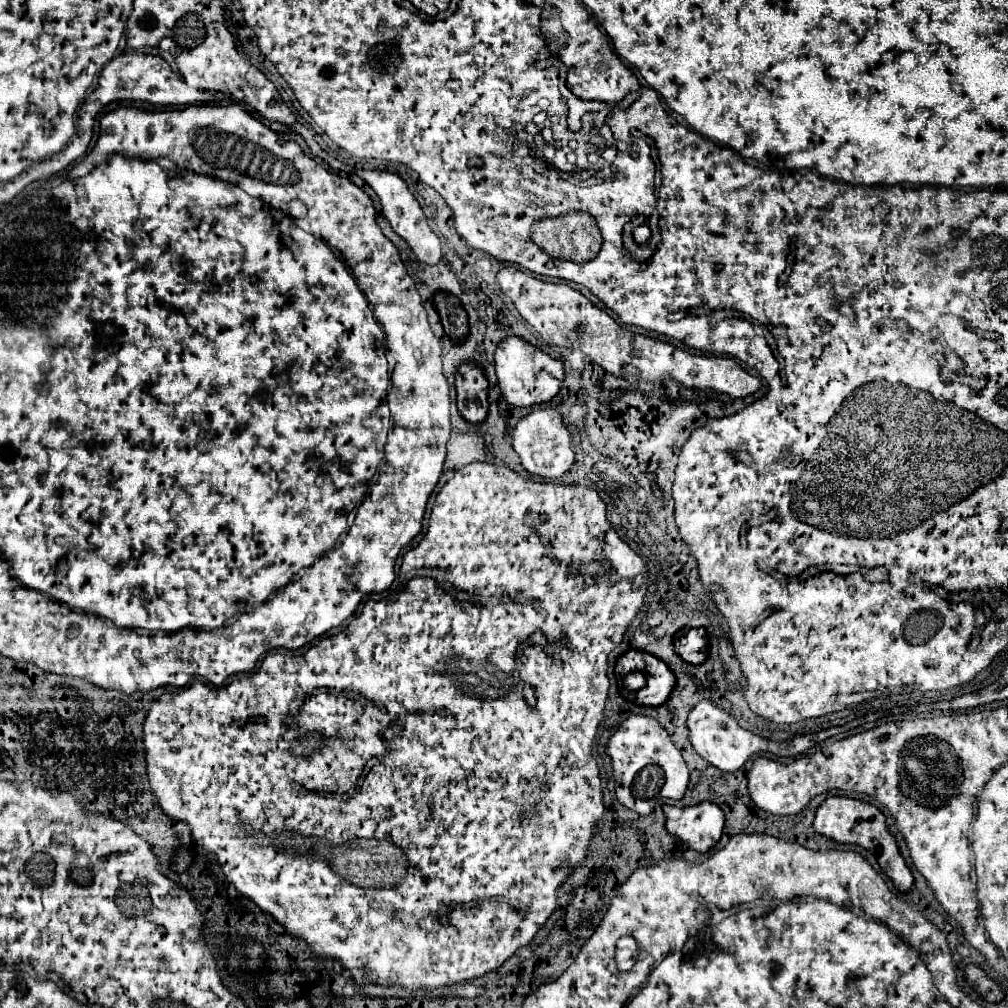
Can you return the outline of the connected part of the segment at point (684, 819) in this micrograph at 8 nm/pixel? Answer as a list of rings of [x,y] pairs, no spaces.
[[[698,803],[694,807],[664,805],[666,831],[680,839],[688,849],[706,853],[716,845],[724,827],[724,813],[714,803]]]

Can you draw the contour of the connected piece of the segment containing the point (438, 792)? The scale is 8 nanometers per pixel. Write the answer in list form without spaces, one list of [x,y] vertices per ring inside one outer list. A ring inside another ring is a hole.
[[[470,463],[470,465],[466,465],[466,467],[464,467],[464,469],[460,469],[460,471],[456,471],[456,473],[454,473],[454,477],[452,477],[452,479],[450,479],[450,481],[448,481],[448,483],[446,483],[446,485],[444,485],[444,487],[442,487],[442,489],[440,489],[440,493],[438,493],[438,495],[436,495],[436,499],[434,499],[434,505],[432,505],[432,513],[430,513],[430,519],[428,519],[428,531],[426,531],[426,535],[424,535],[424,538],[423,538],[423,539],[422,539],[422,541],[420,541],[420,545],[417,545],[417,547],[414,547],[414,549],[410,549],[410,551],[407,551],[407,552],[406,552],[406,553],[405,553],[405,554],[404,554],[404,556],[403,556],[403,558],[402,558],[402,565],[401,565],[401,568],[400,568],[400,573],[399,573],[399,576],[398,576],[398,583],[397,583],[397,586],[396,586],[396,579],[395,579],[395,580],[394,580],[394,582],[393,582],[393,584],[392,584],[392,585],[391,585],[391,591],[390,591],[390,588],[389,588],[389,589],[388,589],[388,590],[386,590],[386,598],[383,598],[383,599],[381,599],[381,600],[378,600],[378,601],[375,601],[375,600],[372,600],[372,599],[368,599],[368,600],[367,600],[367,601],[366,601],[366,602],[365,602],[365,601],[363,601],[363,604],[364,604],[364,611],[362,611],[362,613],[360,613],[360,615],[358,615],[358,617],[354,617],[354,619],[352,619],[352,621],[350,621],[350,625],[348,625],[348,627],[346,627],[346,629],[344,629],[344,631],[340,631],[340,633],[338,633],[338,635],[332,635],[332,637],[322,637],[322,639],[320,639],[320,641],[318,641],[318,643],[316,643],[316,645],[312,645],[312,647],[310,647],[310,649],[308,649],[308,653],[304,653],[304,655],[294,655],[294,657],[290,657],[290,655],[278,655],[278,653],[276,653],[276,655],[274,655],[274,653],[270,653],[270,655],[266,655],[266,659],[264,659],[264,661],[262,661],[262,667],[260,667],[260,671],[258,671],[258,673],[254,673],[254,675],[248,675],[248,677],[244,677],[244,679],[234,679],[234,681],[232,681],[232,683],[230,683],[230,685],[226,685],[226,687],[210,687],[210,685],[204,685],[204,683],[200,683],[200,681],[194,681],[194,683],[192,683],[192,685],[190,685],[190,687],[188,687],[188,689],[186,689],[186,687],[184,687],[184,689],[180,689],[180,691],[178,691],[178,693],[164,693],[164,695],[162,695],[162,697],[160,697],[160,699],[158,699],[158,701],[154,701],[154,705],[152,705],[152,709],[150,709],[150,713],[148,713],[148,717],[146,717],[146,721],[144,721],[144,747],[146,747],[146,761],[148,761],[148,779],[150,779],[150,787],[152,787],[152,793],[154,793],[154,795],[156,795],[156,799],[158,799],[158,803],[160,803],[160,807],[162,807],[162,809],[164,809],[164,813],[166,813],[166,815],[168,815],[168,817],[172,817],[172,819],[178,819],[178,821],[184,821],[184,823],[188,823],[188,827],[190,827],[190,831],[192,831],[192,837],[194,837],[194,841],[198,841],[198,843],[200,843],[200,845],[202,845],[202,847],[204,847],[204,849],[206,849],[206,851],[212,851],[212,853],[214,853],[214,855],[216,855],[216,857],[218,857],[218,861],[220,861],[220,865],[222,865],[222,871],[224,871],[224,873],[226,873],[226,877],[228,877],[228,881],[230,881],[230,883],[232,883],[232,885],[234,885],[234,887],[236,887],[236,889],[238,889],[238,891],[240,891],[240,893],[242,893],[242,895],[246,895],[246,897],[248,897],[248,899],[252,899],[252,901],[254,901],[254,903],[256,903],[256,905],[258,905],[258,907],[260,907],[260,909],[262,909],[262,911],[266,911],[266,913],[270,913],[270,915],[274,915],[274,917],[276,917],[276,921],[278,921],[278,923],[280,923],[280,925],[284,925],[284,927],[286,927],[286,929],[288,929],[288,931],[290,931],[290,933],[292,933],[292,935],[294,935],[294,937],[298,937],[298,939],[304,939],[304,941],[306,941],[306,943],[308,943],[308,945],[310,945],[310,947],[312,947],[312,951],[314,951],[314,953],[316,953],[316,955],[322,955],[322,957],[334,957],[334,959],[338,959],[338,961],[340,961],[340,963],[342,963],[342,965],[344,965],[344,967],[346,967],[346,969],[348,969],[348,971],[352,971],[352,979],[354,979],[354,981],[358,981],[358,983],[380,983],[380,985],[400,985],[400,987],[406,987],[406,989],[436,989],[436,987],[444,987],[444,985],[452,985],[452,983],[458,983],[458,981],[466,981],[466,979],[474,979],[474,977],[482,977],[482,975],[484,975],[484,973],[486,973],[486,971],[492,971],[492,969],[498,969],[498,967],[500,967],[500,965],[502,965],[502,963],[504,963],[504,961],[506,961],[506,959],[508,959],[508,957],[512,957],[512,955],[514,955],[514,953],[516,953],[516,949],[520,949],[520,947],[526,947],[526,945],[528,945],[528,943],[530,943],[530,941],[532,941],[532,939],[534,939],[534,935],[536,935],[536,933],[538,933],[538,929],[540,929],[540,927],[544,927],[544,923],[546,923],[546,919],[548,919],[548,917],[550,917],[550,915],[552,915],[552,911],[554,911],[554,909],[556,909],[556,887],[558,887],[558,885],[560,885],[560,883],[562,883],[562,881],[564,881],[564,879],[566,879],[566,877],[568,877],[568,875],[570,875],[570,873],[572,873],[572,871],[558,871],[558,867],[560,867],[560,865],[568,865],[568,867],[576,867],[576,865],[578,865],[578,863],[580,863],[580,861],[584,861],[584,859],[586,859],[586,851],[588,851],[588,843],[590,843],[590,839],[592,839],[592,835],[594,835],[594,829],[580,829],[580,825],[584,825],[584,821],[588,821],[588,825],[592,825],[592,821],[598,821],[598,819],[600,819],[600,817],[602,817],[602,813],[604,813],[604,803],[602,803],[602,789],[600,789],[600,777],[598,777],[598,765],[596,765],[596,759],[594,759],[594,757],[592,757],[592,739],[594,739],[594,735],[596,735],[596,729],[598,729],[598,723],[600,723],[600,719],[602,719],[602,713],[604,713],[604,705],[606,705],[606,697],[608,697],[608,677],[606,677],[606,665],[608,665],[608,653],[610,653],[610,651],[612,651],[612,649],[614,649],[614,647],[616,647],[616,645],[620,645],[620,643],[622,643],[622,639],[624,639],[624,631],[626,631],[626,627],[628,627],[628,625],[630,625],[630,621],[632,621],[632,619],[634,619],[634,617],[636,617],[636,613],[638,613],[638,609],[640,609],[640,605],[642,605],[642,599],[644,599],[644,591],[646,591],[646,589],[644,589],[644,573],[646,573],[646,567],[644,567],[644,561],[642,561],[642,559],[640,559],[640,557],[638,557],[638,555],[636,555],[636,553],[634,553],[634,551],[632,551],[632,549],[630,549],[630,547],[628,547],[628,545],[626,545],[626,543],[624,543],[624,541],[622,541],[622,539],[620,539],[620,537],[618,537],[618,535],[616,535],[616,531],[614,531],[614,529],[612,529],[612,525],[610,525],[610,523],[608,523],[608,519],[606,519],[606,503],[604,503],[604,501],[602,501],[602,499],[600,499],[600,497],[598,497],[598,493],[596,493],[596,491],[592,491],[592,489],[588,489],[588,487],[582,487],[582,485],[570,485],[570,487],[568,487],[568,485],[554,485],[554,483],[536,483],[536,481],[528,481],[528,479],[522,479],[522,477],[520,477],[520,475],[516,475],[516,473],[514,473],[514,471],[510,471],[510,469],[508,469],[508,467],[498,467],[498,465],[492,465],[492,463]],[[544,637],[546,637],[546,639],[548,639],[548,641],[556,641],[556,643],[560,643],[560,641],[570,641],[570,643],[574,643],[574,641],[576,641],[576,643],[578,643],[578,645],[576,645],[576,649],[570,649],[570,647],[562,647],[562,645],[554,645],[554,643],[548,643],[548,641],[546,641],[546,639],[544,639]],[[546,643],[548,643],[548,645],[552,645],[552,649],[550,649],[550,651],[546,651],[546,649],[544,649],[544,647],[546,647]],[[314,733],[316,733],[316,735],[318,735],[318,737],[320,737],[320,739],[322,739],[322,743],[320,743],[320,747],[316,747],[316,749],[312,749],[312,751],[308,751],[308,753],[302,753],[302,755],[296,755],[296,751],[294,751],[294,743],[296,743],[296,741],[298,741],[298,739],[306,739],[306,737],[314,737]],[[282,835],[286,835],[286,839],[290,839],[290,837],[288,837],[288,835],[300,835],[300,837],[302,837],[302,839],[304,839],[304,849],[306,849],[306,851],[304,851],[304,853],[302,853],[302,851],[300,851],[300,847],[290,847],[290,843],[288,843],[288,841],[286,841],[286,839],[280,839],[280,837],[282,837]],[[330,835],[336,835],[336,839],[334,839],[334,841],[350,841],[350,839],[384,839],[384,841],[388,841],[388,843],[392,843],[392,845],[396,845],[396,847],[400,847],[400,849],[402,849],[402,851],[404,851],[404,853],[406,853],[406,857],[408,857],[408,861],[398,861],[398,869],[394,869],[394,873],[392,873],[392,875],[390,875],[390,877],[388,877],[388,879],[386,879],[386,883],[382,883],[382,881],[380,881],[380,883],[378,883],[378,887],[360,887],[360,877],[366,877],[366,875],[364,875],[364,871],[366,871],[366,869],[348,869],[348,871],[342,871],[342,867],[336,867],[336,869],[332,869],[332,865],[330,865],[330,863],[328,863],[328,859],[326,859],[326,857],[322,857],[322,855],[320,855],[320,853],[318,853],[318,849],[316,849],[316,847],[318,847],[318,841],[326,841],[326,843],[328,843],[328,841],[332,841],[332,837],[330,837]],[[476,899],[500,899],[500,901],[508,901],[508,903],[512,903],[512,904],[520,904],[520,905],[519,905],[519,906],[521,906],[521,909],[516,909],[516,905],[500,905],[500,901],[476,901]],[[464,901],[476,901],[476,905],[448,905],[448,903],[464,903]]]

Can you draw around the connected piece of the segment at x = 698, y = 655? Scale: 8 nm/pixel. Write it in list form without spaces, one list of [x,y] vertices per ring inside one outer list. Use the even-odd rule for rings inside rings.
[[[684,627],[676,633],[674,637],[674,647],[676,647],[676,653],[686,661],[686,663],[692,663],[692,665],[700,665],[706,661],[708,657],[708,637],[706,637],[706,631],[700,627],[700,629],[690,629],[690,627]]]

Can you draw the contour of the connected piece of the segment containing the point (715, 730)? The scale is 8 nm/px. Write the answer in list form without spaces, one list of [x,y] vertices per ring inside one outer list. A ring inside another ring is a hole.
[[[700,701],[690,711],[686,727],[690,731],[690,743],[692,743],[694,751],[702,759],[706,759],[710,765],[714,765],[726,773],[736,773],[754,753],[760,753],[760,751],[768,751],[768,753],[780,755],[780,757],[790,757],[790,755],[802,753],[808,747],[812,747],[812,735],[800,735],[800,737],[794,737],[794,741],[784,741],[784,743],[774,743],[764,737],[756,737],[754,733],[742,729],[734,717],[730,717],[726,711],[716,707],[712,701]]]

